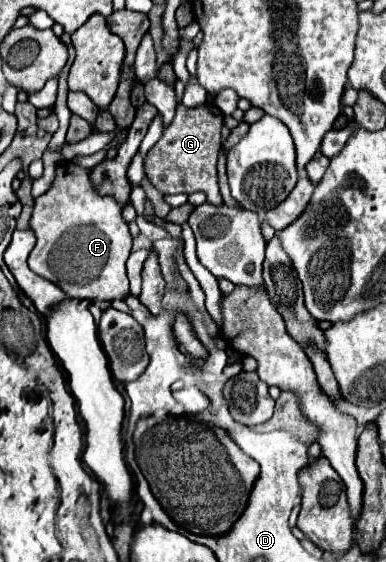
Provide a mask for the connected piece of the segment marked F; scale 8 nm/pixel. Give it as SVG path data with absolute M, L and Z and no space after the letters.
M60 162L56 176L40 198L30 218L30 230L36 236L36 246L28 256L28 266L42 278L60 286L68 298L80 300L80 308L106 302L103 311L114 300L128 296L126 260L132 248L128 224L122 218L122 206L112 196L100 196L90 180L90 170Z

